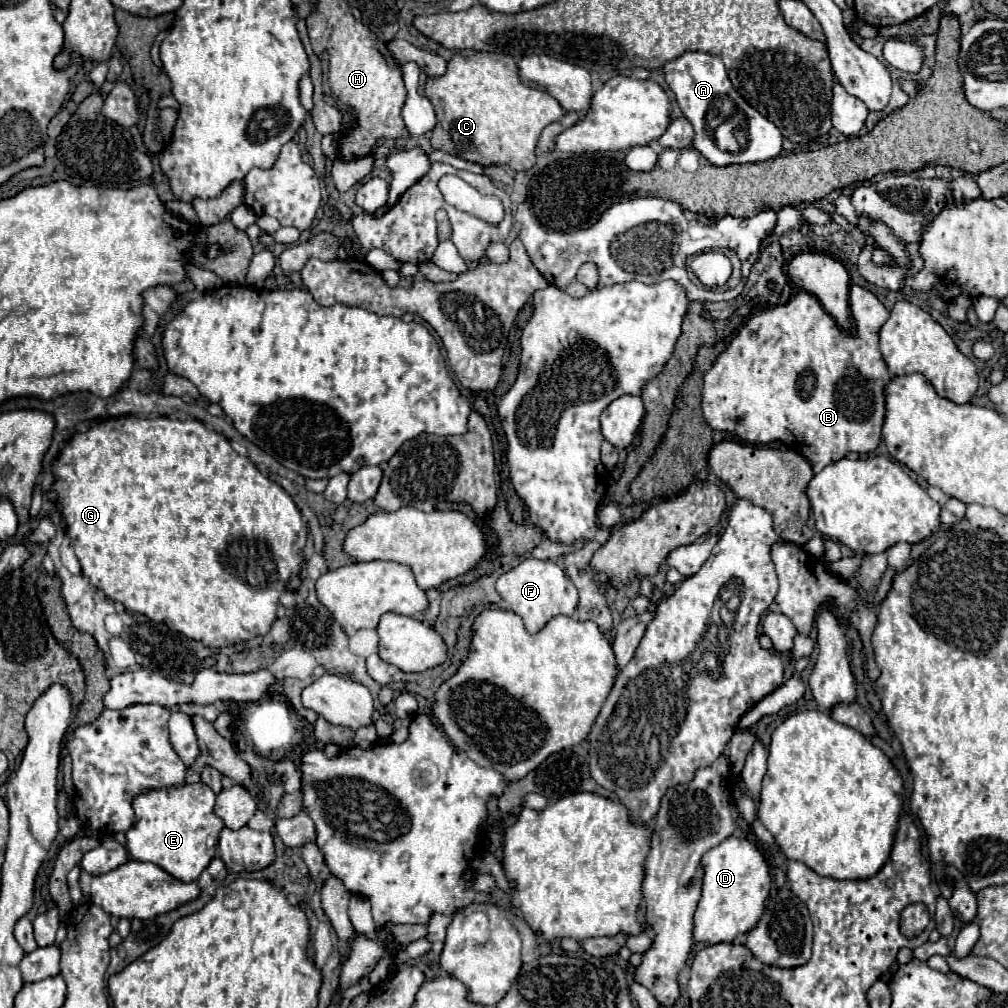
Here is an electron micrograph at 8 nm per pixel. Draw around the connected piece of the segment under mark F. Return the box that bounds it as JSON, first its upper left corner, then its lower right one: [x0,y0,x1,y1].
[497,558,579,634]

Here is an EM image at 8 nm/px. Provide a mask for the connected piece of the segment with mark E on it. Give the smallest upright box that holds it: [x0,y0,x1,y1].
[127,784,223,882]

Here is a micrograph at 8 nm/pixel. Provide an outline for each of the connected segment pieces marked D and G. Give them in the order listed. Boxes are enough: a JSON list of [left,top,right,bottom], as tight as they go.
[[695,838,773,944],[53,416,309,648]]

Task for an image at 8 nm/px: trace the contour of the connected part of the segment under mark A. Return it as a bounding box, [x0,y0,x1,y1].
[663,52,783,166]

